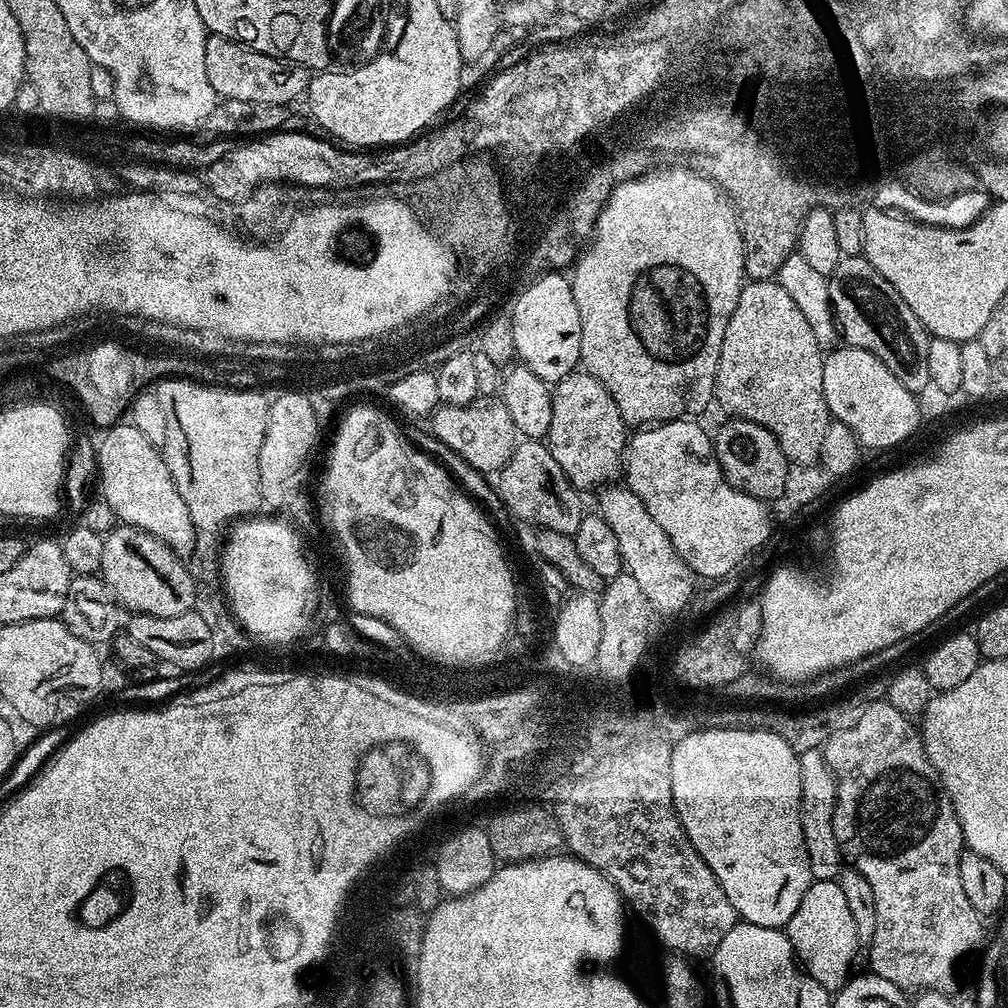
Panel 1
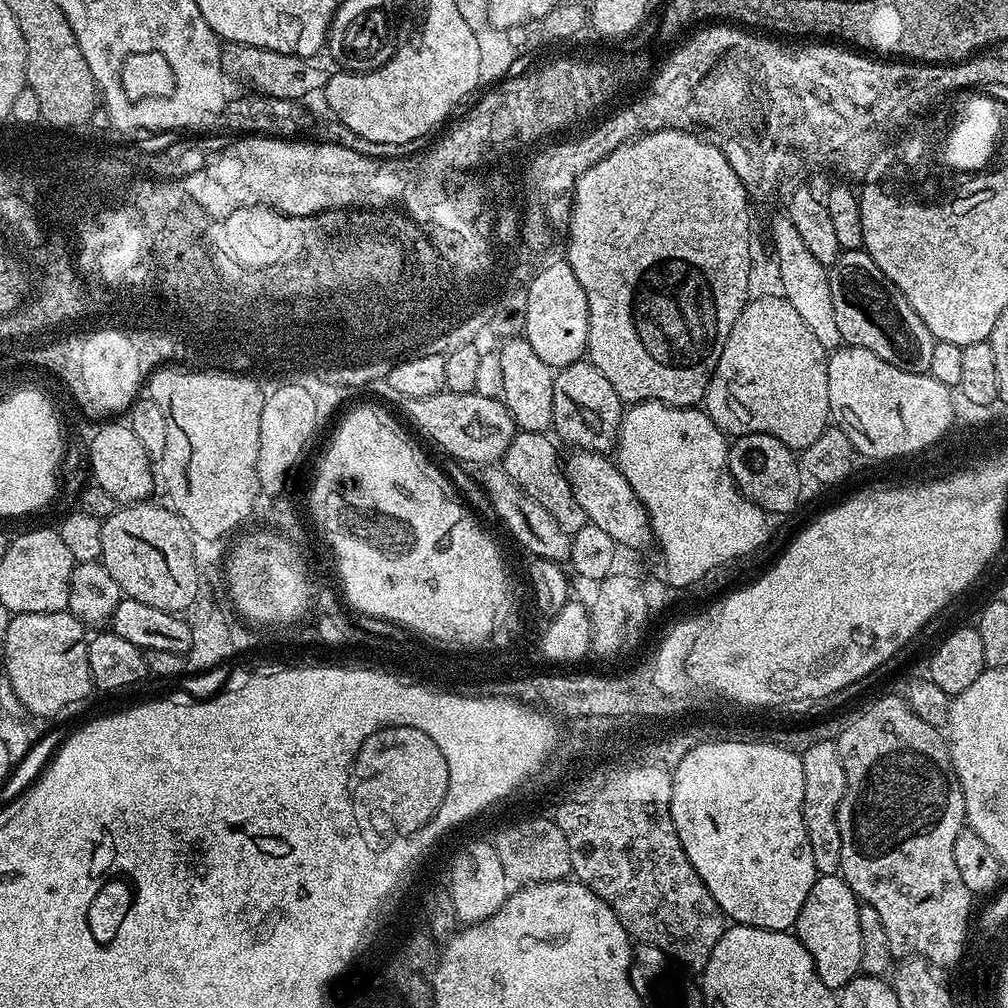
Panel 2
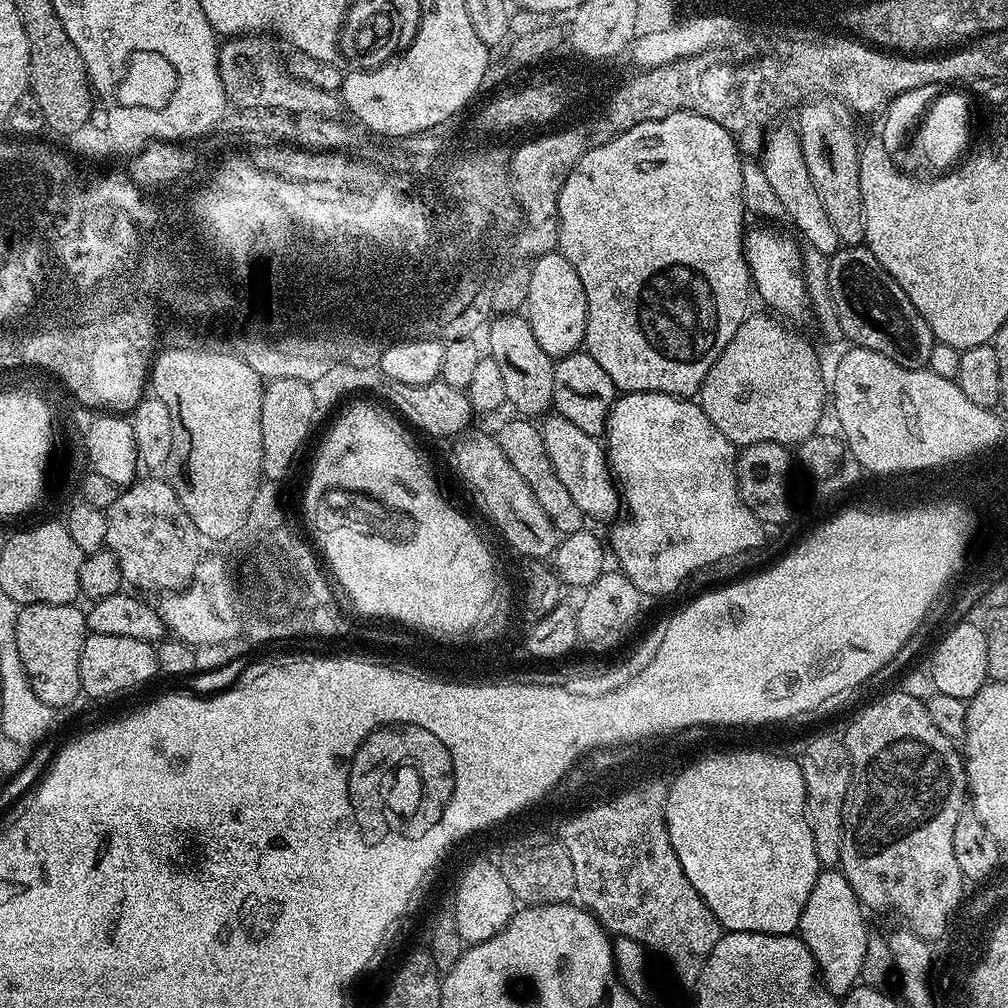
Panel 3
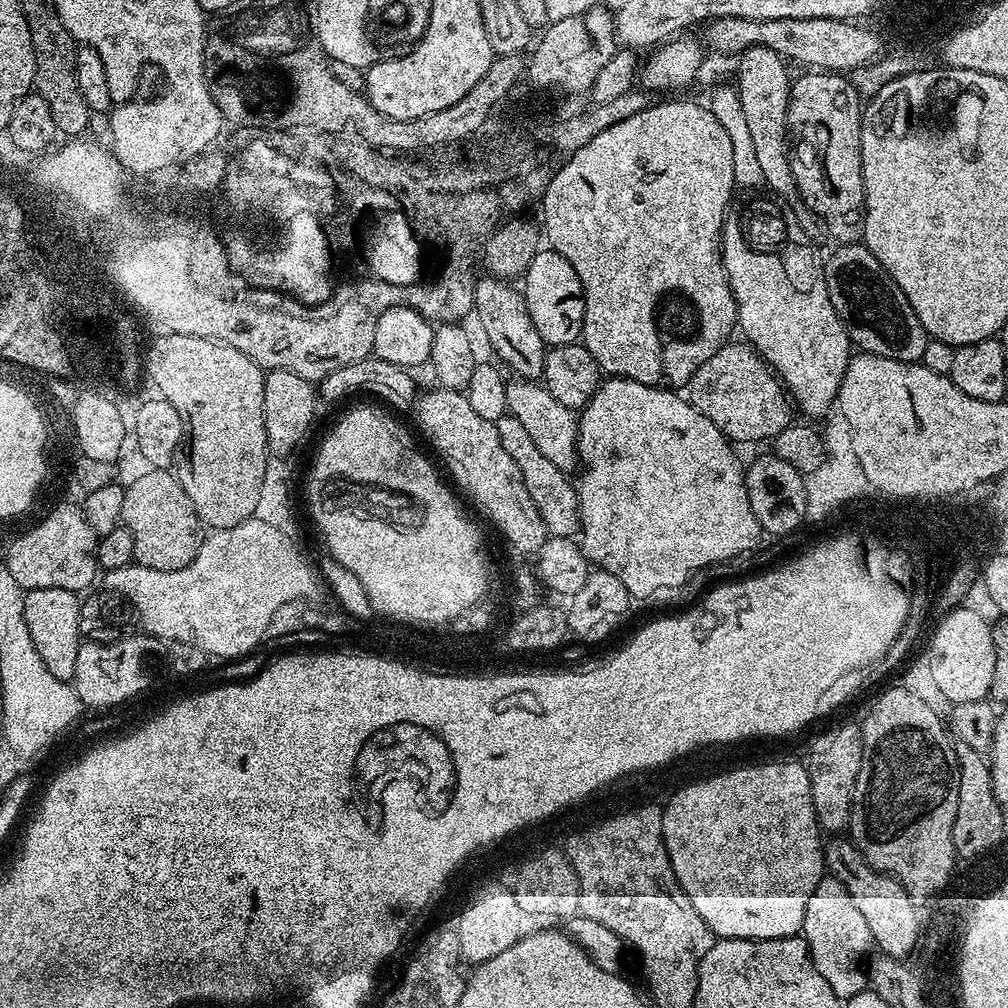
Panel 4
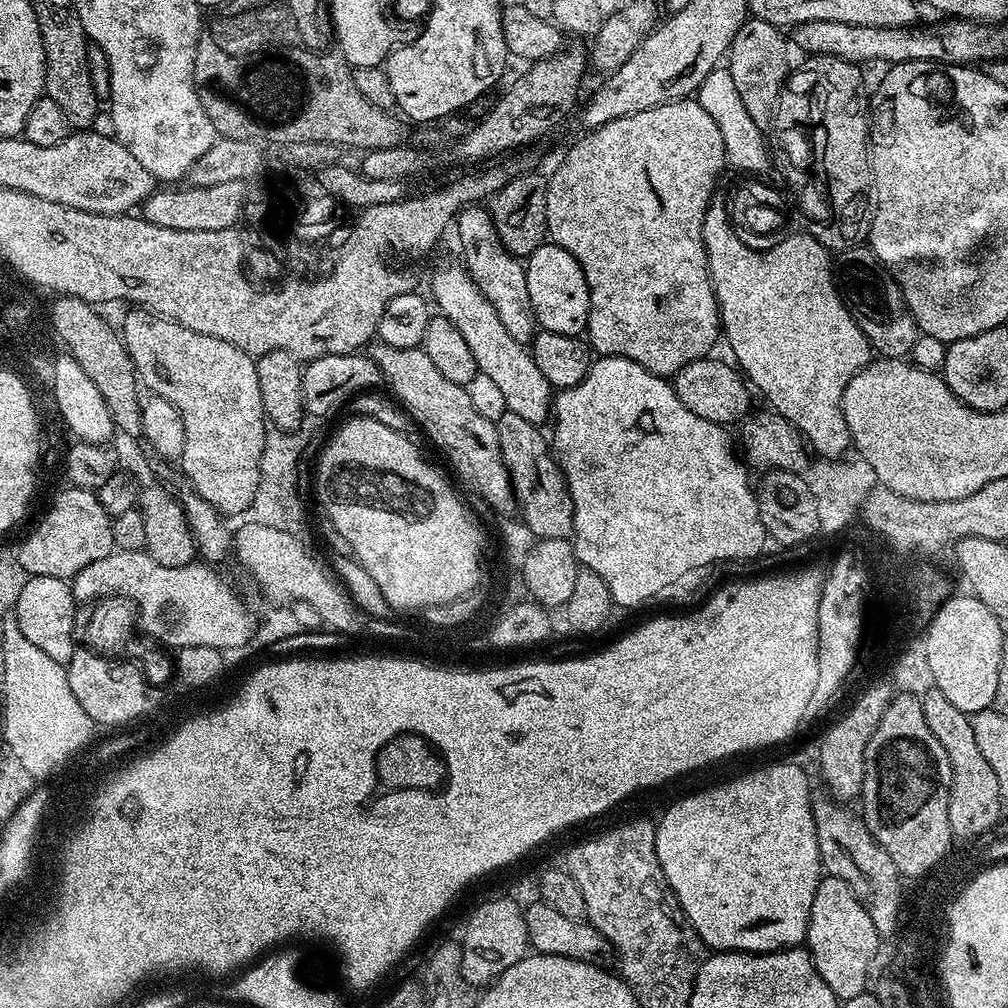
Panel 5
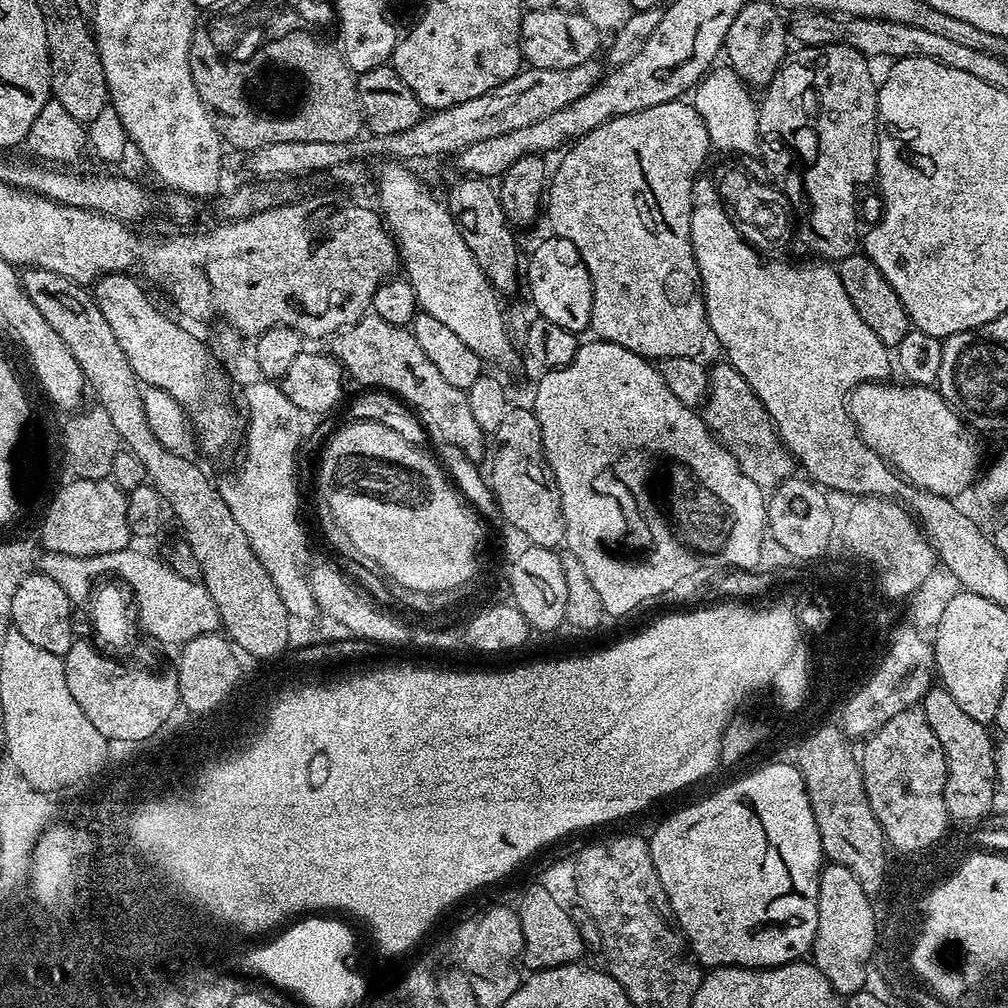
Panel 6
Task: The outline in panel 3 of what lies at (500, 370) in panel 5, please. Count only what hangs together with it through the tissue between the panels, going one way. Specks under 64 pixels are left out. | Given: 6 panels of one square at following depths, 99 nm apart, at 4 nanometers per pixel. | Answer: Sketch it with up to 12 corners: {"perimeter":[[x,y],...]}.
{"perimeter":[[574,422],[538,427],[562,486],[589,521],[622,500],[605,445]]}

